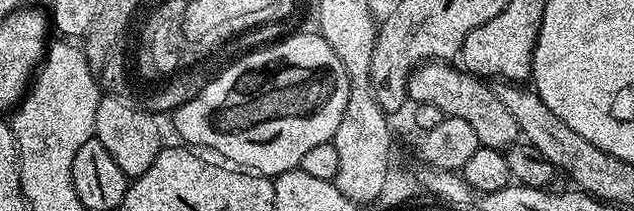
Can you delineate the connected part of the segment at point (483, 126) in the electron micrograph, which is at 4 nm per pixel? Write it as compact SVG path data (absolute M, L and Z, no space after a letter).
M429 60L418 66L409 77L408 101L413 104L435 104L435 108L442 110L446 116L471 124L480 145L499 151L514 145L519 138L516 118L507 112L499 96L495 96L493 86L484 86L478 75L462 72L454 66L445 60Z

